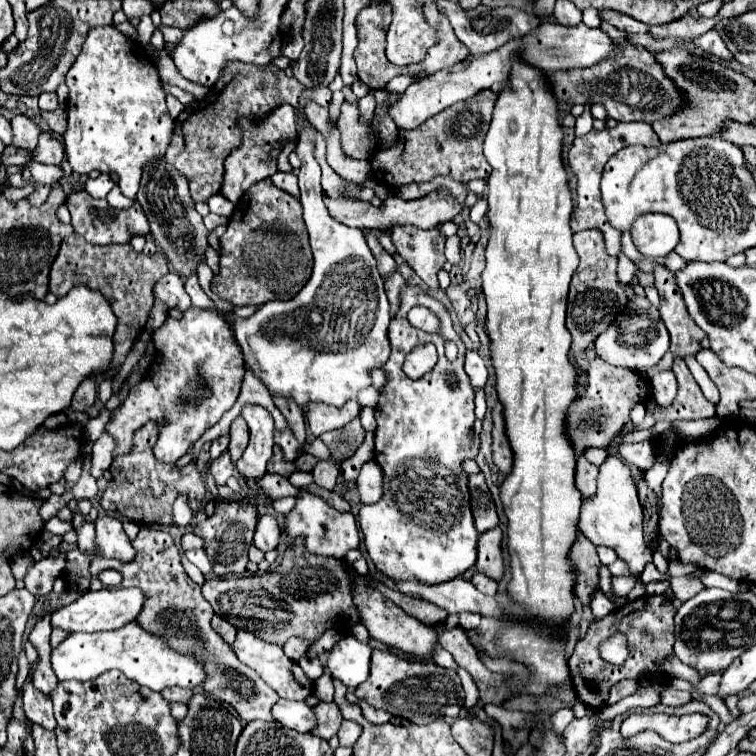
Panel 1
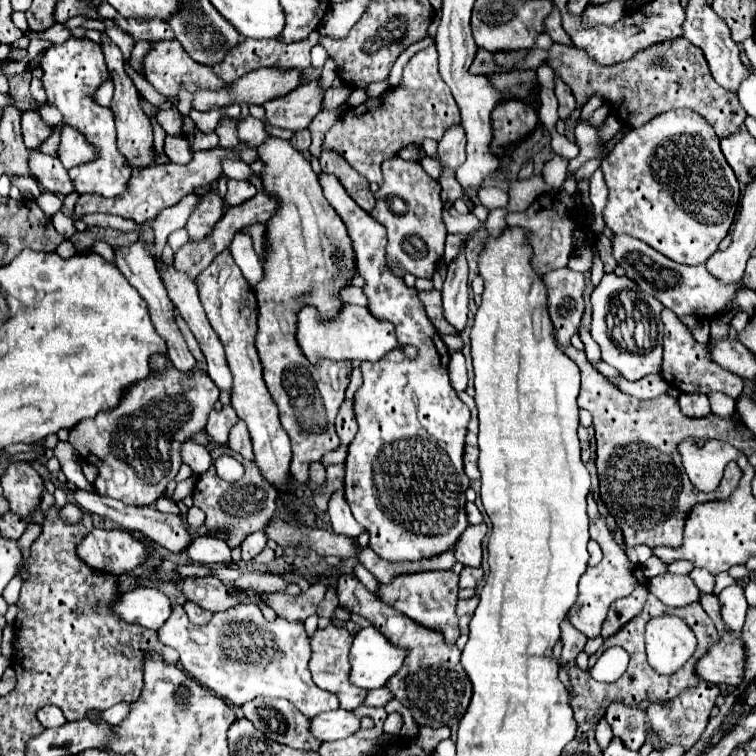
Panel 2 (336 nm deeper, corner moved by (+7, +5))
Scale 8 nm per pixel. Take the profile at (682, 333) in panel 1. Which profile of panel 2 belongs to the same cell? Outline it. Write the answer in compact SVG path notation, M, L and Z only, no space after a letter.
M662 310L662 324L664 324L664 364L662 364L662 376L670 386L676 386L680 392L724 392L732 398L738 398L744 382L740 376L732 374L730 370L710 362L710 356L706 354L706 346L696 342L690 334L690 330L678 320L676 314L670 314L670 310Z

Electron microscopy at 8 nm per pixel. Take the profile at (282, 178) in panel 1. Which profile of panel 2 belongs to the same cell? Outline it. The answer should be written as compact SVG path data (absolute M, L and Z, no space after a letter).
M230 180L228 182L228 192L226 192L224 200L226 200L228 206L238 206L238 204L250 200L256 192L258 190L250 182L246 182L246 180Z

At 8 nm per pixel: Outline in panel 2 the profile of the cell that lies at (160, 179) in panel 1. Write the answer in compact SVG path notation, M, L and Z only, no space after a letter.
M102 36L100 40L100 46L102 46L102 52L104 52L104 58L106 58L106 66L110 70L110 76L112 76L112 82L114 82L114 98L110 102L110 110L114 114L114 122L116 122L116 132L118 132L118 150L124 154L124 158L130 162L132 168L138 168L138 166L148 166L152 164L150 162L150 150L154 148L154 136L152 136L152 124L150 124L150 118L146 118L146 114L142 114L142 110L138 110L138 90L134 86L134 82L130 80L130 76L126 74L126 68L124 68L124 58L122 58L122 52L120 48L106 36Z

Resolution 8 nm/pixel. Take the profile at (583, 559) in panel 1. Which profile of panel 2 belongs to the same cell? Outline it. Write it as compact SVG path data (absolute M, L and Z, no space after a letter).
M566 620L562 622L560 630L562 630L562 632L560 632L560 640L562 640L562 656L560 656L558 664L566 666L566 664L570 664L570 662L582 652L584 644L586 644L586 638L582 638L582 634L578 634L578 630L574 630Z

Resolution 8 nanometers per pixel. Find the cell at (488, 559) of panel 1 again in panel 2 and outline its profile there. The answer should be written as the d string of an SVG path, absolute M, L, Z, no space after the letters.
M486 524L478 526L468 526L462 536L458 538L454 552L456 560L462 562L464 566L480 566L482 560L482 538L486 536Z

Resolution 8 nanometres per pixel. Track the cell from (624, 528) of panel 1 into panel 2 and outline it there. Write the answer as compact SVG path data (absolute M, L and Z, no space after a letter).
M598 518L596 522L590 524L590 538L596 540L604 552L604 558L598 566L594 568L588 568L586 574L582 574L580 578L580 592L578 592L578 600L576 604L572 606L572 610L568 612L568 622L578 630L582 632L586 638L596 638L600 634L600 628L602 628L602 622L606 618L606 612L610 608L610 604L618 598L624 598L632 588L636 588L639 585L644 585L647 580L643 575L642 567L632 564L628 560L628 556L624 554L624 548L620 548L610 530L606 528L606 522L604 518Z

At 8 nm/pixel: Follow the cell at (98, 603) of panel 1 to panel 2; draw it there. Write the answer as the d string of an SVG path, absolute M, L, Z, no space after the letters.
M136 588L114 602L114 614L124 622L140 624L148 630L158 630L168 620L170 612L168 596L156 588Z

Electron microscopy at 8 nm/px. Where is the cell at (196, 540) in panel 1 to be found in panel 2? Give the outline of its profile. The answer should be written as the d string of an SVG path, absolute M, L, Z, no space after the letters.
M192 506L192 508L188 510L186 522L188 522L188 526L190 526L190 528L194 528L194 530L200 530L200 528L204 526L204 514L202 514L202 510L198 510L196 506Z

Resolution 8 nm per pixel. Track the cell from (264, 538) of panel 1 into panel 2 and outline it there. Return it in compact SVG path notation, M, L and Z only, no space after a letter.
M262 530L260 532L252 532L240 544L240 548L242 548L242 560L244 562L252 560L256 554L260 554L264 550L264 546L266 546L266 534L262 534Z

